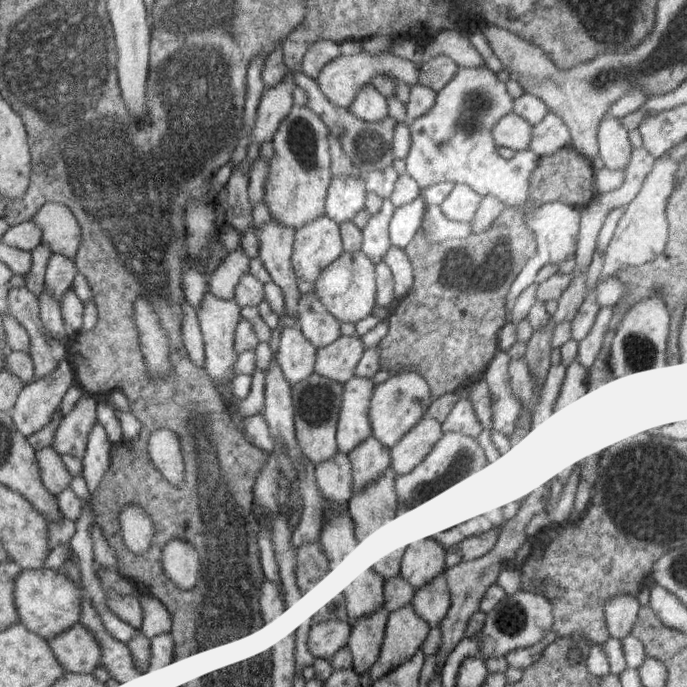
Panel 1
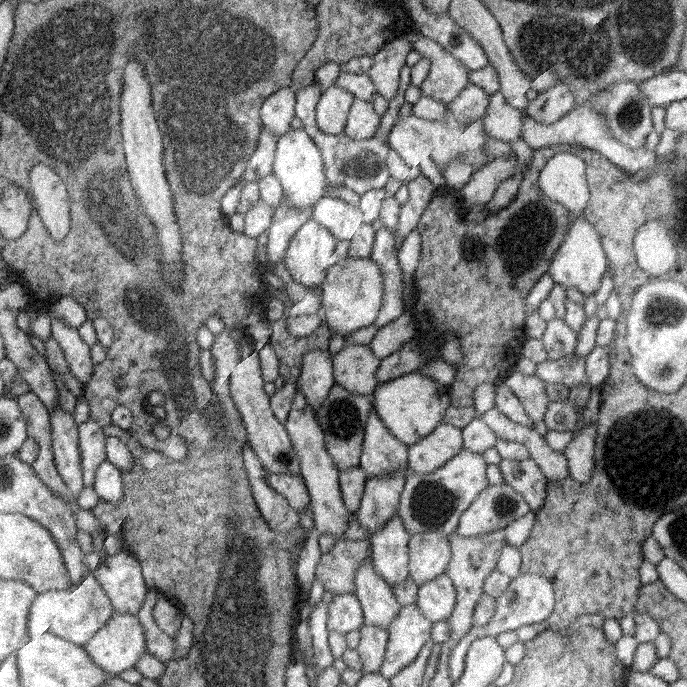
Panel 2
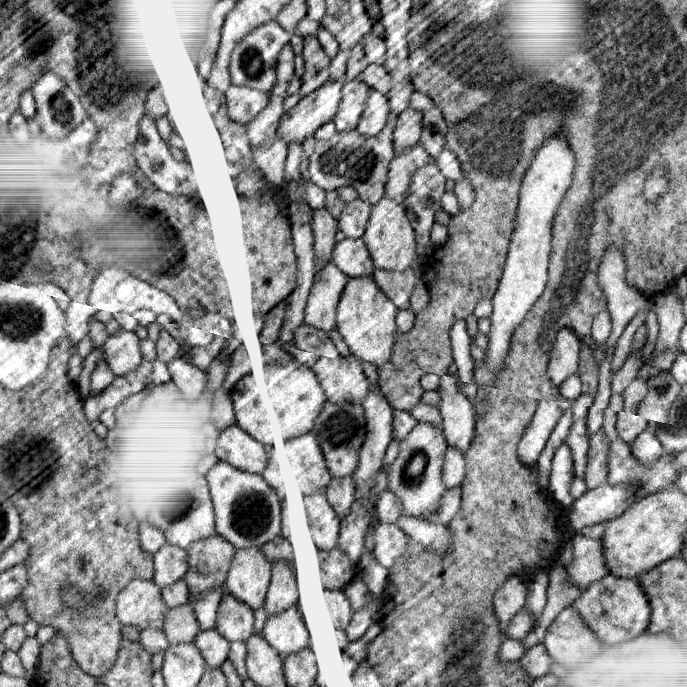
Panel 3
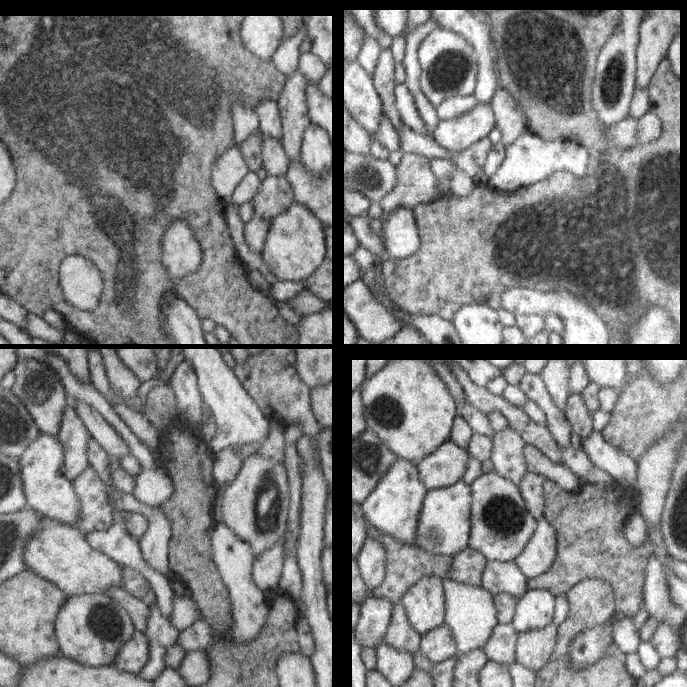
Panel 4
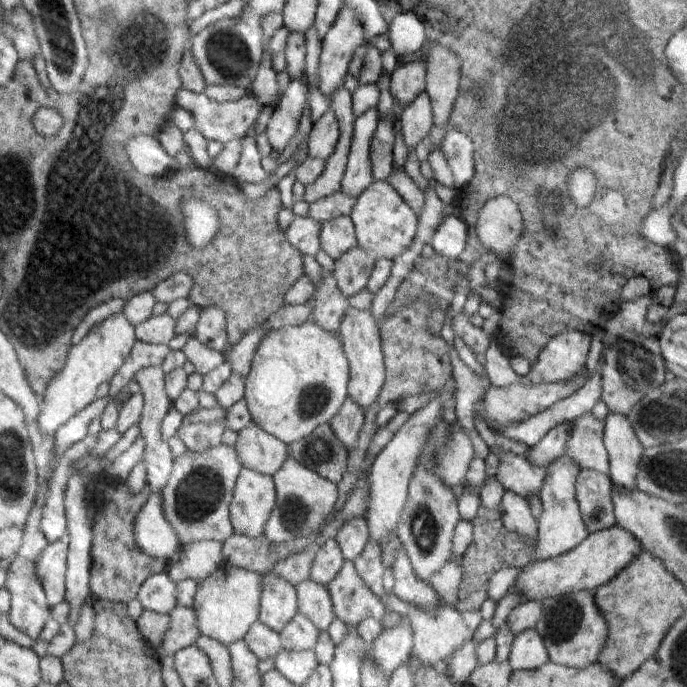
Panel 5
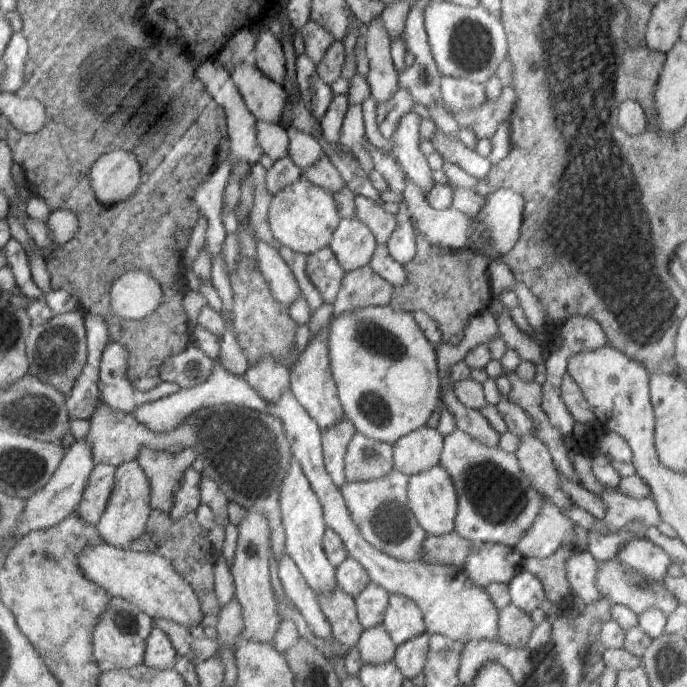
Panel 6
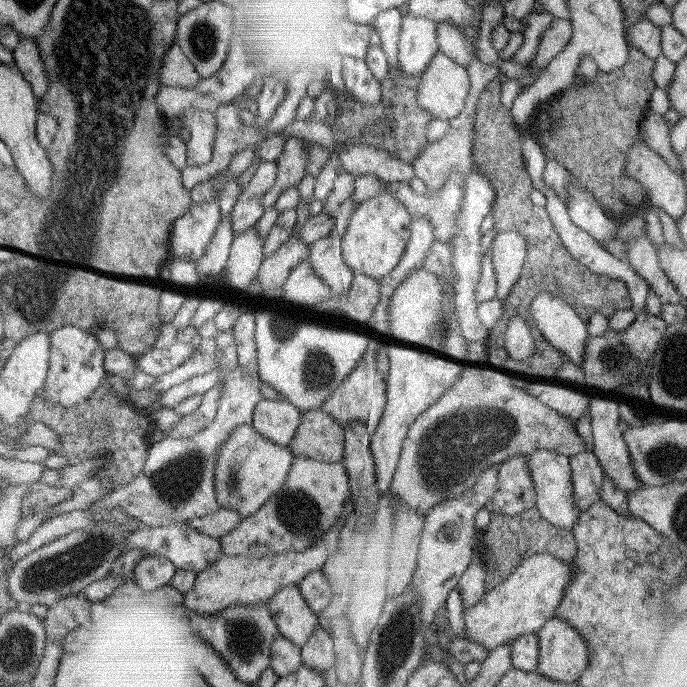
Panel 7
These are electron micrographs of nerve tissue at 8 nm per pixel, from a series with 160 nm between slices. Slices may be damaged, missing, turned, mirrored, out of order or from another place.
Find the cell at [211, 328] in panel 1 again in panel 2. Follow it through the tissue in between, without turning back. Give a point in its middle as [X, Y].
[269, 439]

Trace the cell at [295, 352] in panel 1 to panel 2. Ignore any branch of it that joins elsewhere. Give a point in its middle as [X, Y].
[316, 379]

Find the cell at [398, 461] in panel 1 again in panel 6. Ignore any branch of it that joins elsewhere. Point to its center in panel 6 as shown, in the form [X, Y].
[421, 450]

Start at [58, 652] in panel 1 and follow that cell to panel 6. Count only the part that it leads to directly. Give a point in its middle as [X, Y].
[160, 655]

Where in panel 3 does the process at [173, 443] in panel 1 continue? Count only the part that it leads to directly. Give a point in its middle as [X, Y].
[549, 409]

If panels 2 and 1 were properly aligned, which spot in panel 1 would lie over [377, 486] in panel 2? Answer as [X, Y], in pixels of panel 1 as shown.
[362, 482]

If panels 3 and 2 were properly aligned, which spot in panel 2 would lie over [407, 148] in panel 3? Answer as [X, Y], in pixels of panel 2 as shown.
[291, 158]

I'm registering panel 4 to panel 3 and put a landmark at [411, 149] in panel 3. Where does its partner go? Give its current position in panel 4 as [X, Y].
[283, 165]

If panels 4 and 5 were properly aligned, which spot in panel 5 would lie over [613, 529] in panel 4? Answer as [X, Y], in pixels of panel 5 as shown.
[81, 513]

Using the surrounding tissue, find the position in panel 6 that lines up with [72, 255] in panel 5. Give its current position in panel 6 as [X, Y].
[614, 255]

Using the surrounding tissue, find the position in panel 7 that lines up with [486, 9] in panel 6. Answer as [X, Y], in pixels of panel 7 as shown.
[198, 6]

